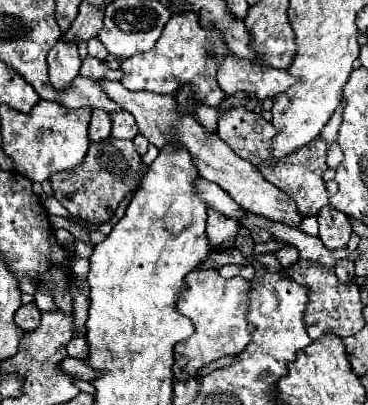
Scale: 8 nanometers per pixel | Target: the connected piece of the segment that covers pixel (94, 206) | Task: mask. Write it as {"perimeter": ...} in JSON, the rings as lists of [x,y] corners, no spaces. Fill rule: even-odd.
{"perimeter":[[[107,138],[103,142],[93,142],[81,164],[81,170],[73,174],[53,174],[51,186],[55,190],[55,198],[69,210],[71,216],[79,216],[85,222],[105,224],[113,218],[115,210],[125,198],[133,198],[143,180],[143,164],[141,156],[135,150],[131,140],[115,140]]]}

